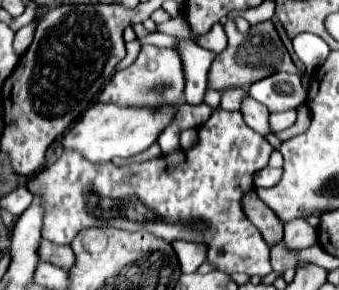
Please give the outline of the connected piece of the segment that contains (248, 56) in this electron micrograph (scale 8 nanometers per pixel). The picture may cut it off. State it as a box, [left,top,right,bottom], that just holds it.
[208,20,298,90]

